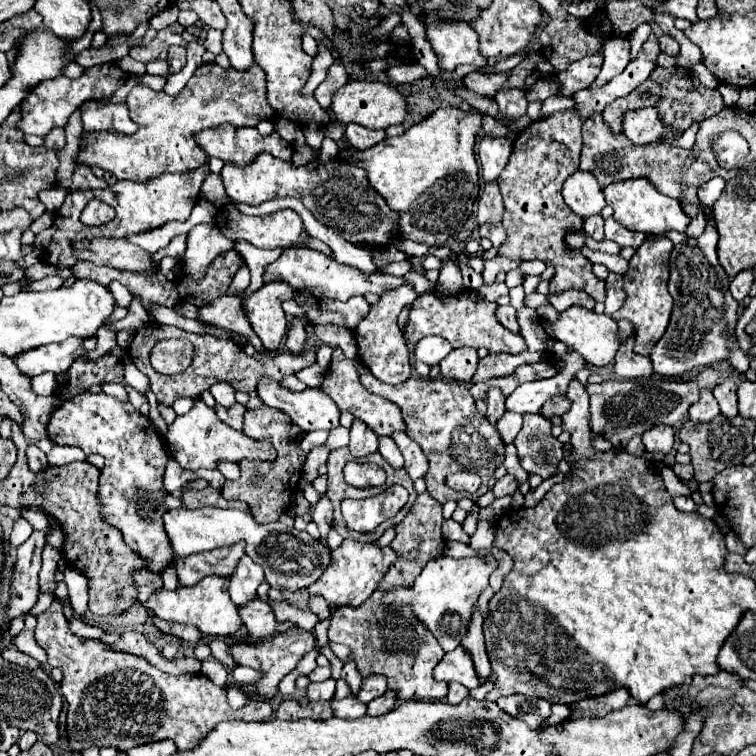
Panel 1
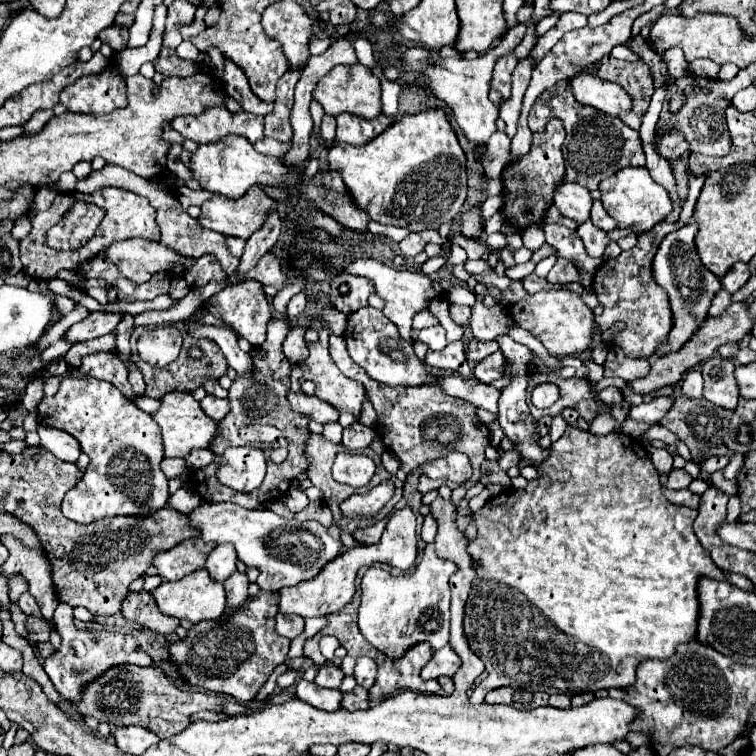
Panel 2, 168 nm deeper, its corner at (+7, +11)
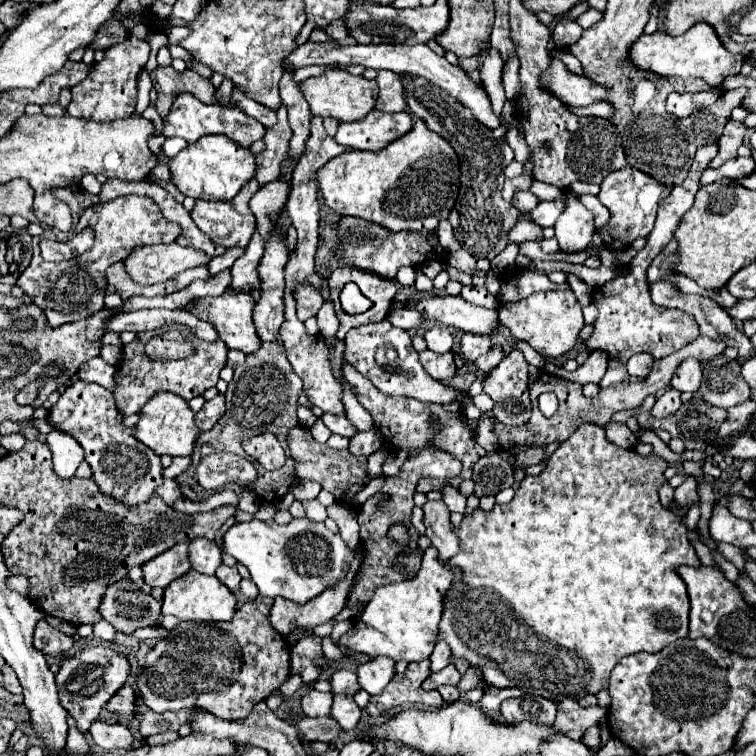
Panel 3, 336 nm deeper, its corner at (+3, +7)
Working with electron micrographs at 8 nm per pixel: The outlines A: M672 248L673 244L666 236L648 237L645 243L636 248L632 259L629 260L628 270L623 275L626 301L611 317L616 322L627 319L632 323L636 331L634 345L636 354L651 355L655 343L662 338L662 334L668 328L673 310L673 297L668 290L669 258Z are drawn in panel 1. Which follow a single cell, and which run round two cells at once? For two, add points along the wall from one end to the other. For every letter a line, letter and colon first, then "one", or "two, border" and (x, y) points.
A: one

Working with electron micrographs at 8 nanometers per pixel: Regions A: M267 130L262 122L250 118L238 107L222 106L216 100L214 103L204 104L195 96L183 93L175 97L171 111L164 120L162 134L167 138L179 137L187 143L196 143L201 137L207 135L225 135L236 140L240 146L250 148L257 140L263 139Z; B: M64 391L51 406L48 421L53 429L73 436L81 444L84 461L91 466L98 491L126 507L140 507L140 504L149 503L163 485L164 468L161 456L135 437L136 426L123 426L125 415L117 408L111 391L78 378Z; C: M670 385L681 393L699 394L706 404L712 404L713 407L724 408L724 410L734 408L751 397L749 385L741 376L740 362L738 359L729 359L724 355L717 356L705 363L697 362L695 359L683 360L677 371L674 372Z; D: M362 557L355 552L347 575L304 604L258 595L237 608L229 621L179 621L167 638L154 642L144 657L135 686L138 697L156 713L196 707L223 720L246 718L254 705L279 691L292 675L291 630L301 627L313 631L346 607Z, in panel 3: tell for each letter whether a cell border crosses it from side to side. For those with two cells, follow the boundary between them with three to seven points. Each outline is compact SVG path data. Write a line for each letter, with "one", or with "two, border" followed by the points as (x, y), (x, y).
A: one
B: one
C: two, border (702, 363), (701, 378), (699, 393)
D: two, border (274, 599), (268, 616), (269, 623), (289, 643)

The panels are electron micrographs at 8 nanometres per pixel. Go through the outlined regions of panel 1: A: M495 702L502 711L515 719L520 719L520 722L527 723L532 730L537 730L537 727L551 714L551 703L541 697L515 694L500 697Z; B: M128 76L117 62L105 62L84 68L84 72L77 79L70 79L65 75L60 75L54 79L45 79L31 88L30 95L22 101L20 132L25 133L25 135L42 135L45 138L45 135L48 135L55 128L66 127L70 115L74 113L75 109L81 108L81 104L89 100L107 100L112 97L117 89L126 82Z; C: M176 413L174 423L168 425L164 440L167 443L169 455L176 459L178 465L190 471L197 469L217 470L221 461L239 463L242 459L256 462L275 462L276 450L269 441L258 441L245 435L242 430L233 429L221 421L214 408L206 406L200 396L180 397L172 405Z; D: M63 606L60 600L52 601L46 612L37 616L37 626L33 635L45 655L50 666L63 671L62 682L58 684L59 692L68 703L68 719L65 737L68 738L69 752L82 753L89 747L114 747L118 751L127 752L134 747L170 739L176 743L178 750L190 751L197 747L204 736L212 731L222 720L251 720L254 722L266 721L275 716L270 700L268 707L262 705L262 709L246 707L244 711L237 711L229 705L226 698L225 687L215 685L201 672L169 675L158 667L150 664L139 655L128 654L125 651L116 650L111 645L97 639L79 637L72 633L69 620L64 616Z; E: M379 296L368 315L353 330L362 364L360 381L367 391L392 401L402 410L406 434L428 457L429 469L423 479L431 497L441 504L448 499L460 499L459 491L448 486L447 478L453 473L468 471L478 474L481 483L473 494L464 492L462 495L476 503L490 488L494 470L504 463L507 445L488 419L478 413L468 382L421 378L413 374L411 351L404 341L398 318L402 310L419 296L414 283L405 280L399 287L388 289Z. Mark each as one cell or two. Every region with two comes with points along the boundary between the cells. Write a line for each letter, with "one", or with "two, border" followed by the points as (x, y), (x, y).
A: one
B: one
C: two, border (200, 400), (186, 412), (176, 416)
D: one
E: two, border (362, 365), (387, 384), (397, 384), (412, 374)

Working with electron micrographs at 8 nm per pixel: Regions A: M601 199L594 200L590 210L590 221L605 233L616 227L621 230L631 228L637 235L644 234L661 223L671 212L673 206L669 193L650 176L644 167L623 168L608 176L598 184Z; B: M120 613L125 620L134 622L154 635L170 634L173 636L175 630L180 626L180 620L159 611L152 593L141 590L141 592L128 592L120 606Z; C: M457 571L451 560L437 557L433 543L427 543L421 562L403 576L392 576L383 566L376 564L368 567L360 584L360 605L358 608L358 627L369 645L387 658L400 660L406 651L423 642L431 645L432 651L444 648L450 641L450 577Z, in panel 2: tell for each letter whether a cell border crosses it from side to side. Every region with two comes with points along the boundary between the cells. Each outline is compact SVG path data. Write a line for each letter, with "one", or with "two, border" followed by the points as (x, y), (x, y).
A: two, border (600, 200), (604, 209), (615, 220), (616, 226)
B: one
C: one

